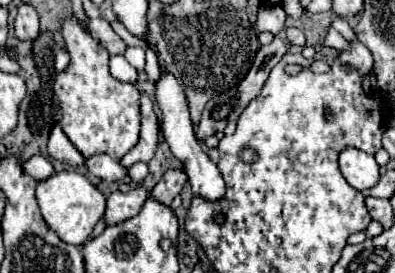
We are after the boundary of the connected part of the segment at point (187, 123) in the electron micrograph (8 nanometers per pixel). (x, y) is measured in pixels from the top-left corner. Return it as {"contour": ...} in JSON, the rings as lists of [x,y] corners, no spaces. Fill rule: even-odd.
{"contour":[[[162,73],[160,81],[156,83],[156,99],[160,103],[162,109],[162,123],[160,129],[164,131],[164,139],[170,145],[170,151],[174,153],[174,157],[178,157],[184,163],[184,171],[188,173],[188,181],[192,185],[194,195],[206,199],[206,201],[220,201],[224,197],[226,191],[226,183],[222,179],[222,173],[218,171],[216,163],[210,161],[210,157],[202,151],[202,145],[198,143],[198,139],[194,137],[194,129],[192,129],[192,121],[190,121],[190,113],[188,113],[188,105],[184,101],[184,91],[180,89],[178,81],[172,77],[172,73]]]}

